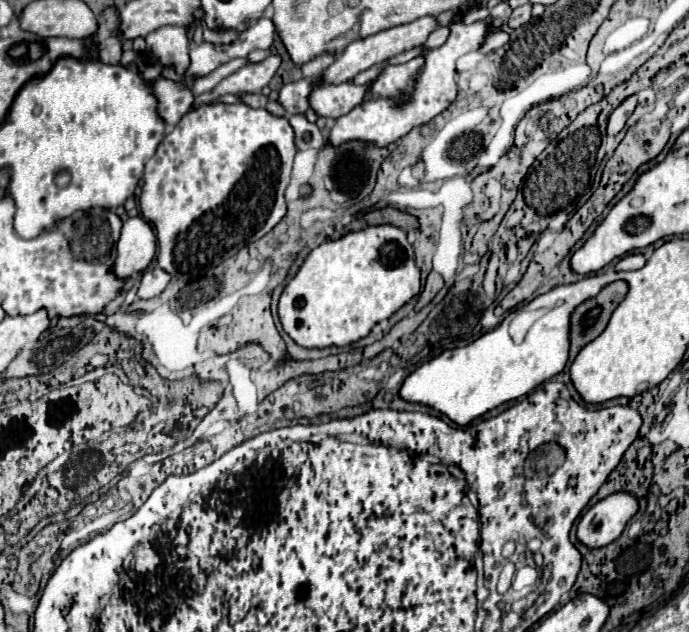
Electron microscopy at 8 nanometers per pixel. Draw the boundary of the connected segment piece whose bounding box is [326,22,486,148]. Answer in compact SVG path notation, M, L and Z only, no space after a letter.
M454 22L450 26L450 36L448 36L446 44L442 44L436 50L426 52L424 72L422 72L422 76L418 80L418 86L412 94L412 100L408 104L396 104L396 102L392 104L392 100L384 100L384 98L364 100L352 112L336 118L336 122L330 128L330 134L326 138L326 144L342 146L344 142L362 140L362 142L372 142L372 146L384 148L384 146L400 140L402 136L406 136L412 128L430 122L434 116L444 112L456 98L456 80L454 80L456 60L462 54L476 50L482 44L484 38L486 38L486 24L484 22L474 22L474 24L468 24L468 26L462 24L462 22Z

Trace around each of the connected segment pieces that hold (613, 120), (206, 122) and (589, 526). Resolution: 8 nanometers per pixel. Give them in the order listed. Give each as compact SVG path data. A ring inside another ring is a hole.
M632 94L632 96L628 96L628 98L610 114L610 122L608 122L608 134L610 134L610 136L616 136L616 134L624 128L628 116L630 116L630 114L634 112L634 108L636 108L636 102L638 102L638 96Z
M216 102L216 104L202 104L198 108L192 108L188 114L182 116L182 120L174 126L172 132L164 136L164 140L158 146L158 152L150 158L144 170L144 186L140 194L140 212L142 216L154 224L156 228L156 238L158 238L158 266L166 270L170 276L188 282L194 280L202 274L208 272L210 264L216 264L220 260L232 258L242 250L246 244L260 240L266 236L284 216L286 216L286 200L284 200L284 190L290 184L290 174L292 174L292 162L296 156L296 144L294 144L294 128L290 126L286 116L274 116L266 108L252 108L244 102Z
M610 494L608 498L596 502L580 518L576 526L576 536L588 548L602 548L608 544L608 536L610 542L614 542L622 534L626 522L636 514L636 510L638 500L632 494Z

